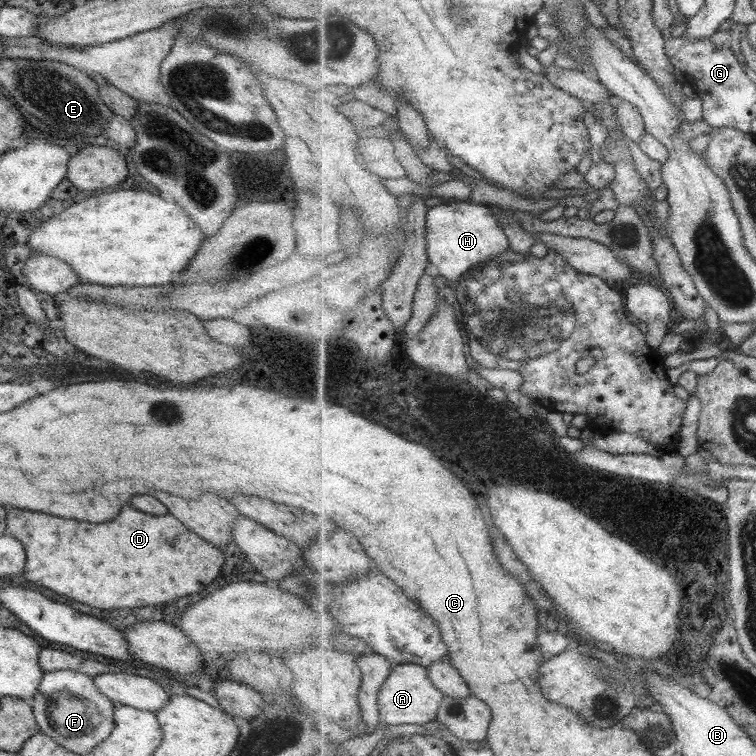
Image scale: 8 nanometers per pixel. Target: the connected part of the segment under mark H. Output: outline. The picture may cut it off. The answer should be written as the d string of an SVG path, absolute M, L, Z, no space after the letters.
M456 200L436 205L428 214L427 226L429 260L439 268L440 275L453 281L458 282L478 264L490 263L510 252L510 240L500 226L496 213L487 205Z

